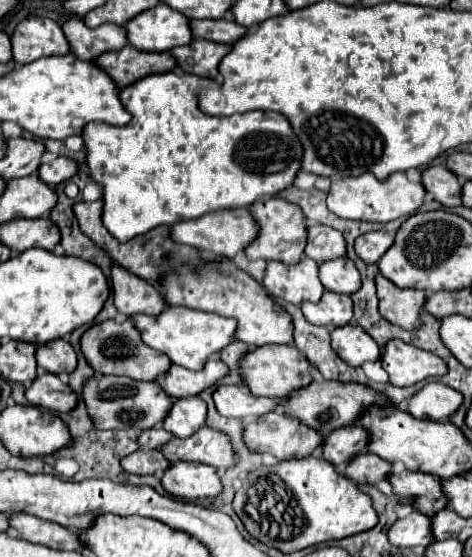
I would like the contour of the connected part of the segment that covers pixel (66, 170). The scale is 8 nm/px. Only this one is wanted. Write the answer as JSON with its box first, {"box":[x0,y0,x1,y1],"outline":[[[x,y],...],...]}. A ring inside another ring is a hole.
{"box":[39,157,79,187],"outline":[[[57,157],[51,163],[43,163],[41,165],[39,177],[47,185],[55,187],[59,183],[69,181],[73,175],[77,175],[77,171],[79,171],[79,167],[77,167],[77,163],[73,159],[69,159],[69,157]]]}

